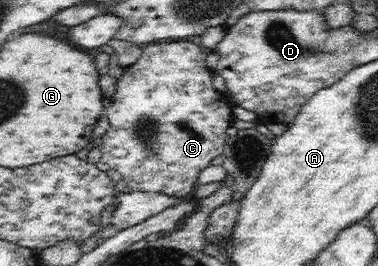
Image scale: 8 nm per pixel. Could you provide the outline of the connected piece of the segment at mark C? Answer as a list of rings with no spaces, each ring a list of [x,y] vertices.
[[[185,40],[161,41],[148,44],[142,49],[139,59],[123,69],[117,83],[117,93],[107,107],[107,117],[111,121],[109,131],[99,147],[100,161],[121,173],[122,185],[143,192],[163,192],[176,197],[187,195],[199,172],[224,153],[228,140],[227,129],[235,121],[233,104],[228,96],[213,86],[212,70],[205,63],[205,54],[199,45]]]

